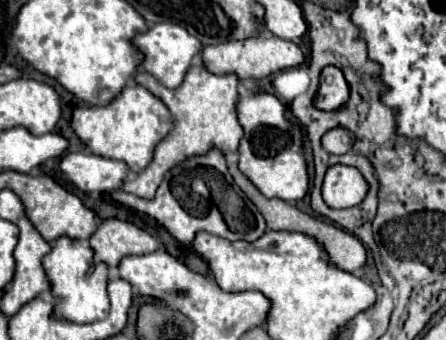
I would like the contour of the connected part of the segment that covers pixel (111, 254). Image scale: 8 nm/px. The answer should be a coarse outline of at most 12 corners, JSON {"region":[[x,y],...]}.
{"region":[[110,218],[90,236],[96,262],[154,252],[154,236]]}

